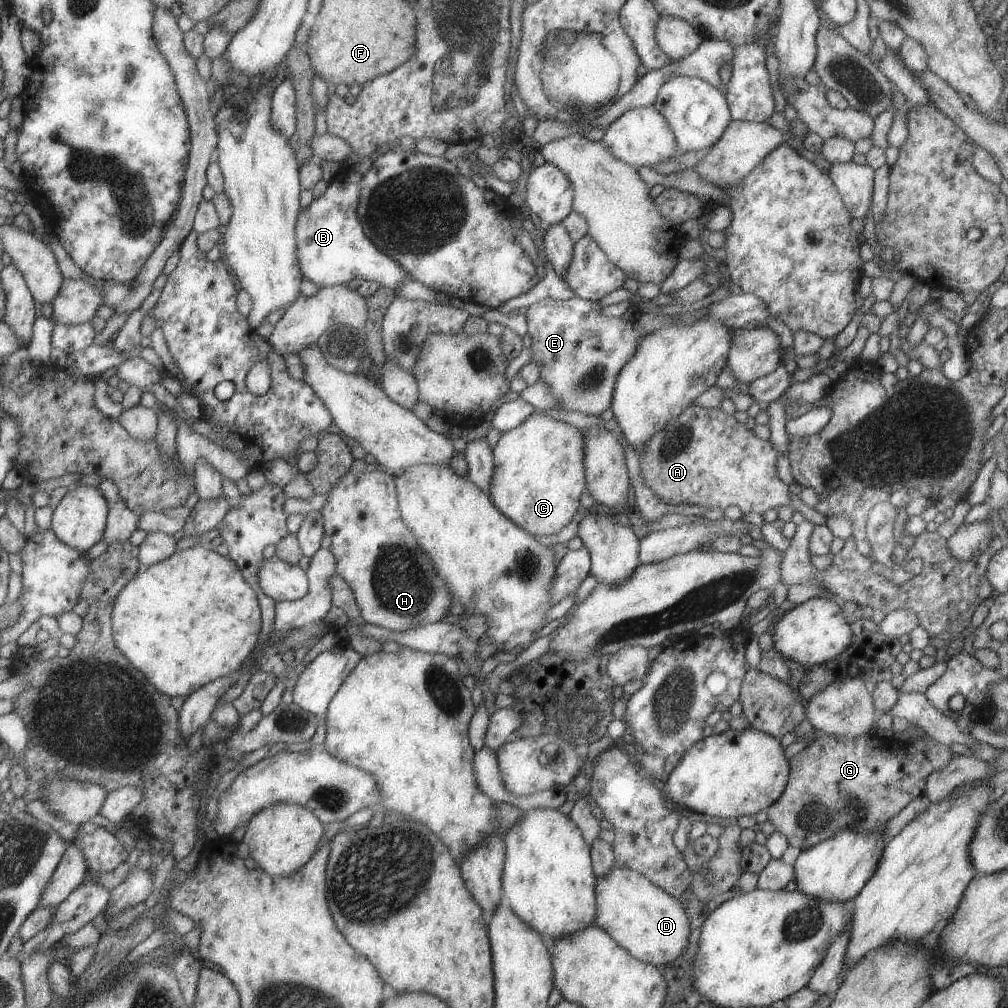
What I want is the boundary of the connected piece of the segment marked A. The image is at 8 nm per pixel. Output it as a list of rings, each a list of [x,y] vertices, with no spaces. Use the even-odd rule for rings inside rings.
[[[689,405],[685,410],[681,411],[675,418],[667,421],[667,424],[657,431],[642,447],[641,451],[637,451],[639,467],[641,470],[641,477],[644,483],[649,486],[653,494],[655,494],[659,500],[662,500],[664,504],[677,505],[681,504],[698,504],[704,506],[707,509],[721,508],[724,511],[729,506],[737,506],[742,514],[747,512],[759,513],[761,515],[765,510],[769,508],[777,508],[780,506],[789,506],[792,510],[795,509],[790,505],[791,497],[788,492],[788,485],[783,483],[775,472],[775,458],[777,451],[773,448],[770,441],[759,439],[753,434],[753,431],[748,430],[743,423],[737,422],[733,415],[727,414],[719,408],[706,408],[699,405]]]

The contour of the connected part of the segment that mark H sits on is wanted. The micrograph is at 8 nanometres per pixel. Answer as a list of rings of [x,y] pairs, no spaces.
[[[382,469],[375,471],[345,471],[326,492],[326,500],[319,512],[322,514],[324,533],[329,536],[329,550],[334,556],[334,572],[351,589],[363,623],[377,625],[390,631],[403,632],[409,629],[436,623],[454,611],[452,594],[437,576],[429,556],[419,550],[416,538],[405,526],[399,514],[396,499],[395,473]]]

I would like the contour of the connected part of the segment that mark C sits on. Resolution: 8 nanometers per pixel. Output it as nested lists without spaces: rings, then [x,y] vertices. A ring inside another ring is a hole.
[[[534,410],[519,426],[502,432],[492,448],[493,474],[488,488],[490,499],[501,514],[530,535],[555,536],[563,526],[571,522],[573,514],[581,507],[579,496],[583,488],[586,488],[583,449],[580,429]]]

